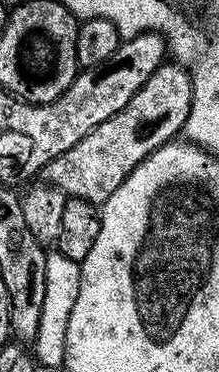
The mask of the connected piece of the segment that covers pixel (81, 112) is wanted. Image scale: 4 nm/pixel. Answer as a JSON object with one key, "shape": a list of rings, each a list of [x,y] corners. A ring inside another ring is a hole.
{"shape":[[[147,32],[135,39],[124,40],[107,62],[80,72],[70,89],[57,102],[40,109],[44,137],[38,141],[38,150],[22,163],[21,180],[29,181],[37,174],[40,176],[53,160],[75,148],[85,137],[89,137],[89,133],[105,125],[105,121],[119,116],[162,67],[166,53],[163,37]]]}

